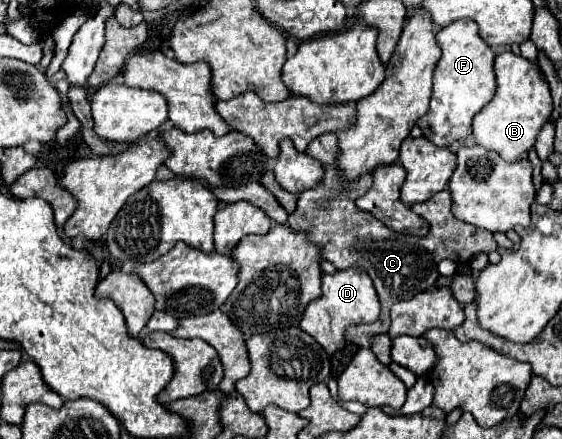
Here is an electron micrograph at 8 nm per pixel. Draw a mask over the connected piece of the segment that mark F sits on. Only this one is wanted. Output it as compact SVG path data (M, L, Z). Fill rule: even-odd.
M460 19L442 27L436 33L436 41L442 47L442 57L434 71L434 91L430 99L430 109L418 119L418 125L426 139L438 147L448 147L454 141L464 141L472 133L474 115L492 101L496 91L494 71L488 69L486 61L494 61L494 51L478 35L476 23L472 19Z

